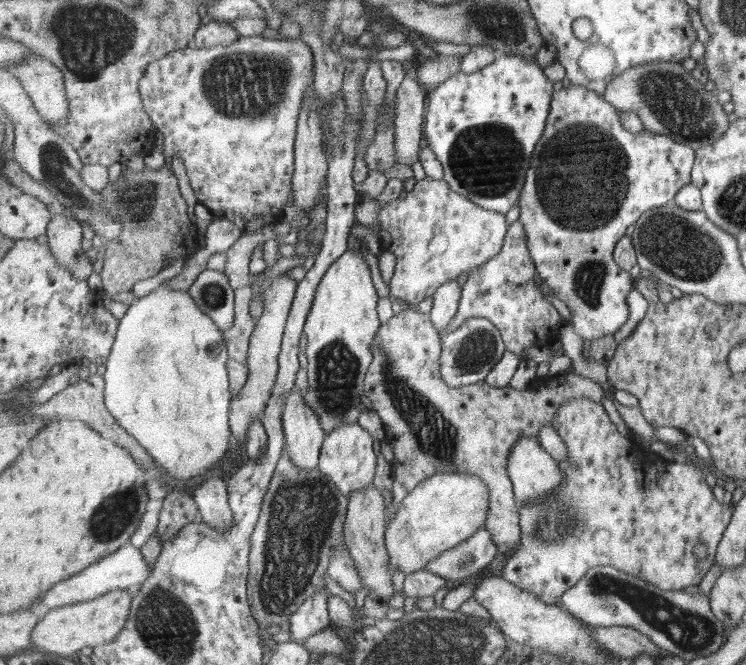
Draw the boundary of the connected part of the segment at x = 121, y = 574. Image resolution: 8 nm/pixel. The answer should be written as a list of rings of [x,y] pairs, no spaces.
[[[127,542],[117,552],[107,555],[107,557],[87,567],[87,570],[81,571],[77,576],[55,584],[51,590],[45,592],[42,598],[37,600],[37,604],[45,605],[48,610],[51,610],[93,600],[113,591],[127,590],[136,593],[142,584],[149,580],[153,570],[154,567],[151,567],[151,563],[145,559],[144,553],[141,550],[133,549],[131,543]]]

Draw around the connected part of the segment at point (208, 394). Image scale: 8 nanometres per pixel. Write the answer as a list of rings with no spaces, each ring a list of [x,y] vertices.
[[[165,283],[153,289],[144,297],[135,298],[129,305],[123,318],[120,320],[114,348],[111,351],[110,358],[106,362],[106,371],[104,377],[106,380],[105,404],[109,412],[118,420],[118,424],[134,437],[141,446],[147,449],[147,452],[155,460],[155,465],[161,466],[161,472],[177,486],[184,482],[195,480],[199,485],[211,475],[215,475],[219,462],[227,454],[230,444],[234,442],[232,428],[230,426],[230,410],[232,401],[232,392],[230,387],[230,373],[227,363],[230,359],[227,342],[223,339],[222,330],[219,329],[211,316],[207,316],[197,302],[193,300],[190,290],[172,290]]]

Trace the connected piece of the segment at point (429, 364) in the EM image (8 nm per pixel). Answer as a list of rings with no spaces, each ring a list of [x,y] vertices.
[[[401,310],[390,322],[383,324],[378,338],[373,342],[373,362],[370,364],[365,384],[365,395],[370,399],[372,408],[378,413],[387,432],[385,440],[394,448],[392,472],[397,482],[411,492],[423,479],[435,474],[457,472],[479,475],[489,485],[491,508],[486,526],[493,534],[493,542],[499,546],[499,554],[513,550],[521,542],[521,505],[515,496],[515,488],[508,473],[511,448],[521,438],[538,438],[541,430],[551,424],[563,404],[571,398],[591,398],[599,404],[605,400],[603,388],[589,378],[574,374],[573,370],[554,372],[541,382],[537,390],[516,390],[511,386],[497,388],[486,381],[451,388],[441,378],[441,355],[443,342],[434,326],[429,312],[422,310]]]

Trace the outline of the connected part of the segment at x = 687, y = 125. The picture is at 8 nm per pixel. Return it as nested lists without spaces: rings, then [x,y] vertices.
[[[669,61],[649,62],[629,68],[613,78],[604,97],[620,112],[636,112],[647,131],[670,135],[675,142],[685,144],[696,151],[723,138],[730,128],[727,112],[711,91],[705,90],[691,72],[681,63]]]

